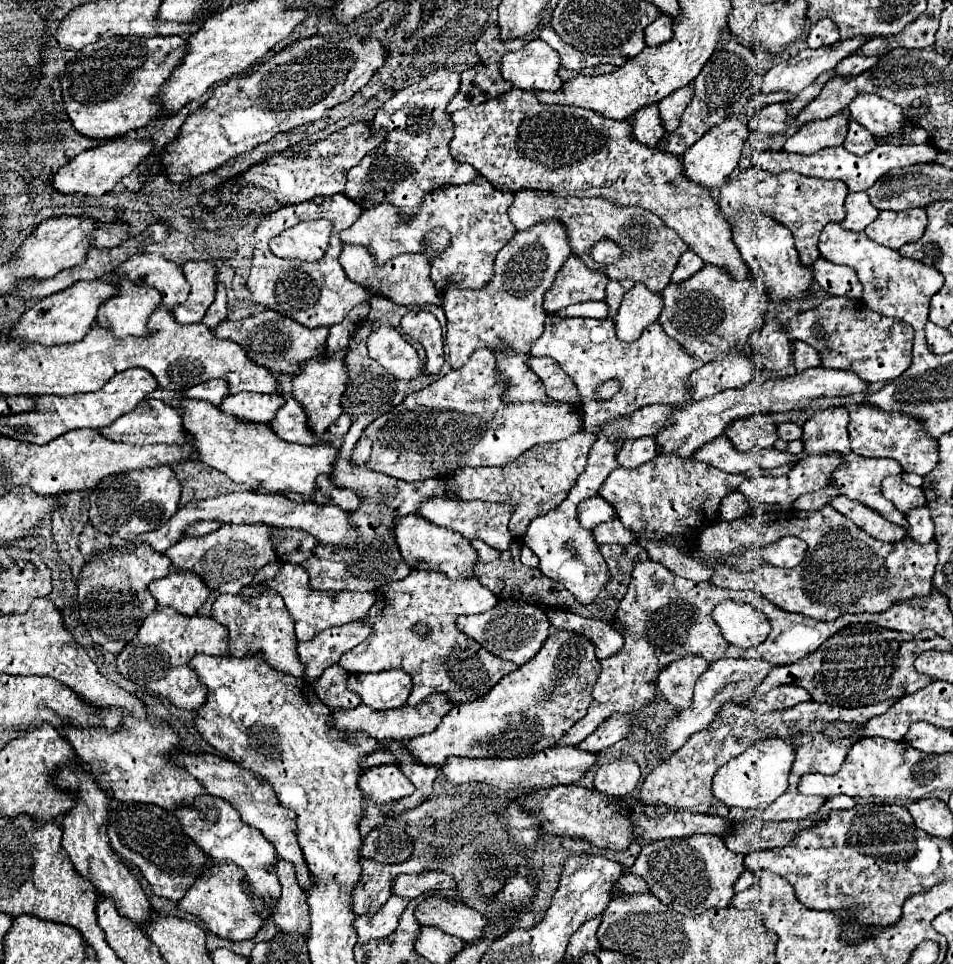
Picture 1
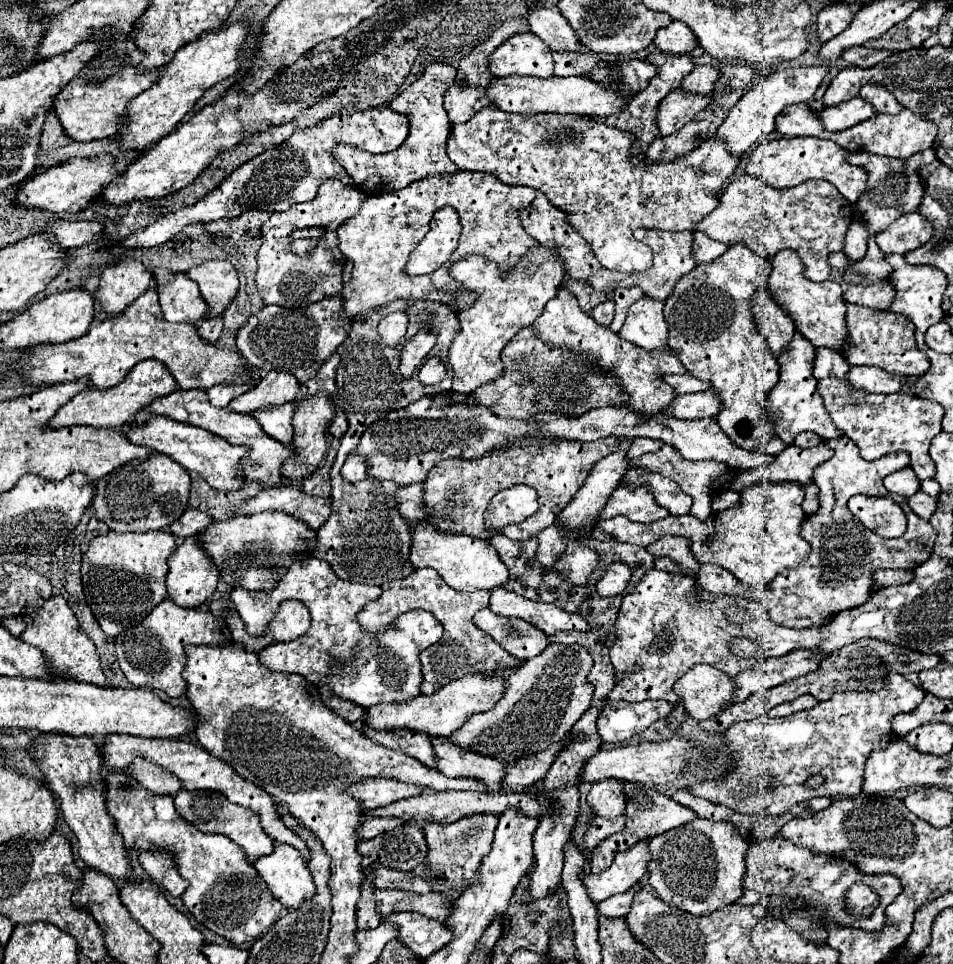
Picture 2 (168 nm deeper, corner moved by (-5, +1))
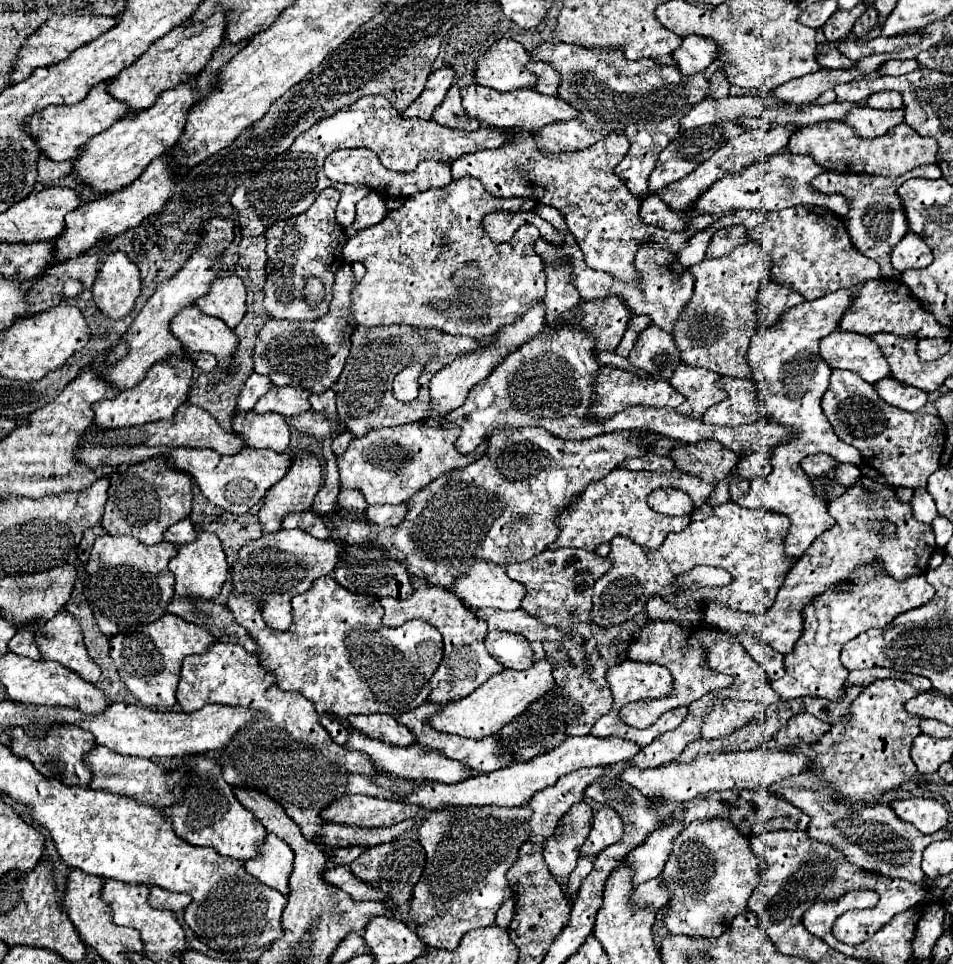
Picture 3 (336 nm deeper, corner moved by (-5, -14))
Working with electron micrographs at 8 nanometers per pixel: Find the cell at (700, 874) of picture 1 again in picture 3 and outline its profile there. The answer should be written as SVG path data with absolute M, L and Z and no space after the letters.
M702 819L700 823L690 823L680 837L674 841L674 849L670 853L668 863L662 871L672 897L668 901L668 915L664 919L666 929L672 935L686 937L718 937L726 931L732 919L744 911L748 911L748 897L754 887L764 879L764 863L758 855L752 855L750 841L728 823L728 819Z

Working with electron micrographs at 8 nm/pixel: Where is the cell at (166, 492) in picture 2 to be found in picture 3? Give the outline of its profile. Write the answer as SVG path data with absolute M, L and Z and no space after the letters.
M166 455L128 467L124 473L110 477L108 503L102 517L102 527L110 535L130 535L144 545L156 545L164 539L164 531L190 515L192 507L192 477L174 469Z

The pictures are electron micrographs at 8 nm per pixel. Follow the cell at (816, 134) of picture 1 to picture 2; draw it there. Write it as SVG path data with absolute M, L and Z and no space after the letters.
M860 96L852 98L850 102L844 102L840 106L824 108L822 112L818 112L820 122L830 132L848 130L848 128L852 128L852 126L868 120L872 114L874 114L874 108L868 102L864 102Z

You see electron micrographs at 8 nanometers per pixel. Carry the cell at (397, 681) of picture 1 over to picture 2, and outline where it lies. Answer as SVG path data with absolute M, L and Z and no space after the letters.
M310 556L308 560L292 564L272 592L234 588L230 600L252 634L262 634L282 600L300 600L306 604L312 616L308 632L292 642L280 642L264 648L258 652L260 660L270 670L296 672L312 684L328 684L340 698L368 708L380 702L402 704L416 698L422 684L418 654L442 638L442 624L426 610L410 610L408 614L402 614L394 626L380 636L364 632L356 614L380 594L380 586L338 580L324 560Z

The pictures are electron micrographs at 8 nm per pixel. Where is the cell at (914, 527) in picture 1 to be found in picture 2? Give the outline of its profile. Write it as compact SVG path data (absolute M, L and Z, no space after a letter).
M920 490L920 492L916 492L912 498L908 498L908 506L910 506L912 512L918 514L920 518L930 520L930 516L932 516L934 510L936 510L936 500Z

